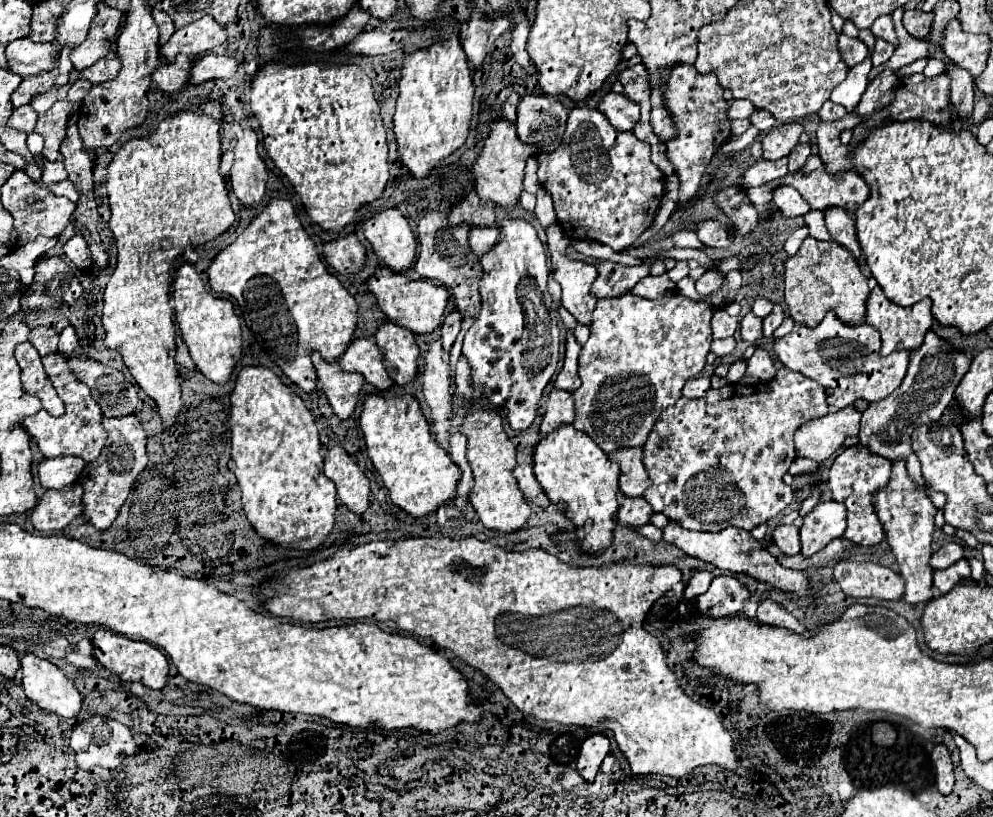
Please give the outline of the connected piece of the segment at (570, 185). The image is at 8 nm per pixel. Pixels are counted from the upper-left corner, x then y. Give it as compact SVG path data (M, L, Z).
M572 107L570 115L568 115L568 121L566 121L566 133L564 133L564 139L562 139L562 145L560 145L558 151L562 155L548 155L546 159L538 159L538 181L552 195L554 209L556 209L556 215L558 215L558 223L562 225L564 233L570 239L576 239L576 241L584 241L584 239L586 241L600 241L604 245L610 245L614 251L620 251L626 245L632 245L634 239L654 221L654 215L656 215L658 205L660 205L662 195L664 195L664 173L650 161L650 145L640 141L640 139L636 139L632 133L622 133L616 127L612 127L610 121L598 109L592 109L592 107Z

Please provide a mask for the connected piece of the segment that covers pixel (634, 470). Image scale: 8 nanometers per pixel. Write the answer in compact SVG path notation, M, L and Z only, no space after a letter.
M618 449L618 453L608 453L608 459L620 465L620 491L628 497L640 497L650 485L642 463L642 449Z

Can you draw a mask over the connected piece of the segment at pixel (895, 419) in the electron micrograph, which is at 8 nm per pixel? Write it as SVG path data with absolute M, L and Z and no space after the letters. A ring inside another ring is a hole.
M932 329L926 333L922 345L910 353L910 365L900 387L886 399L868 403L862 413L860 425L860 445L868 447L872 453L882 455L890 461L906 461L912 451L912 433L920 425L930 425L940 419L940 415L954 401L956 387L970 369L972 355L958 351L948 339L938 337Z

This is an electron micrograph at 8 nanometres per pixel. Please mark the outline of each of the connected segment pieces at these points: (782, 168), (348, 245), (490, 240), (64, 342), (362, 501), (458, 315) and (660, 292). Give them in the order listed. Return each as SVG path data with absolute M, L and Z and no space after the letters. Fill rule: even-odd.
M786 157L776 159L776 161L766 161L758 159L742 177L738 183L742 183L746 189L748 187L760 187L764 183L770 183L774 179L780 179L788 173L788 161Z
M338 235L336 239L324 243L324 257L330 267L342 275L354 275L364 265L366 249L352 235Z
M470 227L468 243L470 243L470 249L472 249L472 253L476 257L480 257L482 253L486 253L496 241L498 241L498 229L496 227L486 227L486 229L474 229L474 227Z
M70 325L70 327L66 327L66 329L60 333L58 351L60 351L62 355L76 351L80 357L84 357L84 355L82 355L82 351L80 351L80 345L78 345L78 337L76 337L76 333L74 333L74 327L72 327L72 325Z
M340 445L330 447L324 457L324 475L334 481L340 503L344 503L354 513L366 511L370 485L354 455L346 453L346 449Z
M454 309L452 313L448 313L448 315L444 317L444 323L442 323L442 337L440 337L444 351L450 351L450 347L452 347L452 343L454 343L456 335L458 335L458 331L460 331L462 321L464 321L464 313L462 313L460 309Z
M648 275L638 282L629 293L647 299L658 299L664 295L670 295L676 291L676 285L668 279L668 275L652 276Z

